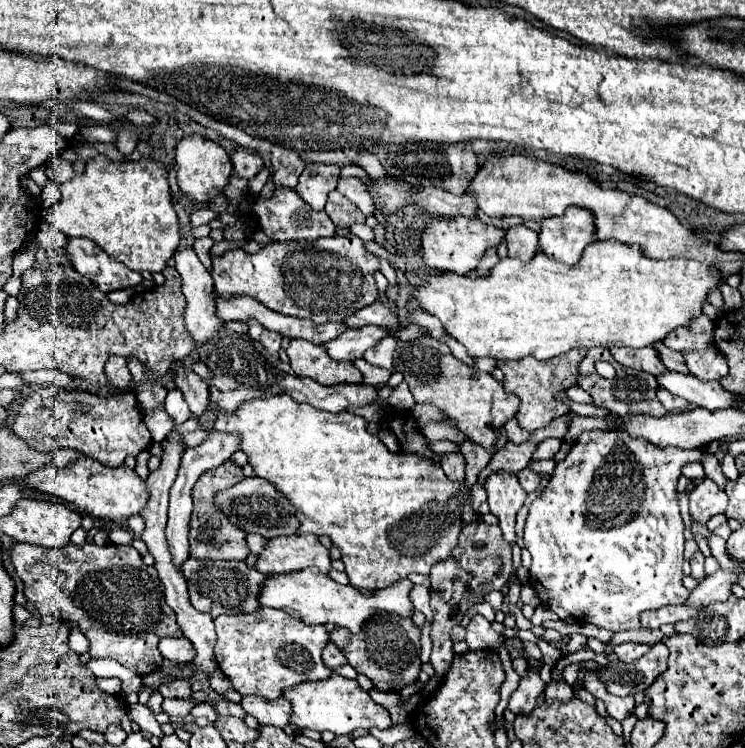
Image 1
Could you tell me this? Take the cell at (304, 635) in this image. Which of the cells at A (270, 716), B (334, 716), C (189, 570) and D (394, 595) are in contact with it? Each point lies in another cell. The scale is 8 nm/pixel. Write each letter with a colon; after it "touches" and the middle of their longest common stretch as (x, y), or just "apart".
A: touches (262, 697)
B: touches (307, 681)
C: touches (237, 612)
D: touches (292, 615)

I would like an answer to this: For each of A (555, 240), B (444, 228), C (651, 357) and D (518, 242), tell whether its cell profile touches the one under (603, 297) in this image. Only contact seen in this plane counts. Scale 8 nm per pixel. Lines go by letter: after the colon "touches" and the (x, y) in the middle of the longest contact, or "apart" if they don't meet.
A: touches (565, 262)
B: touches (451, 271)
C: touches (631, 348)
D: touches (521, 260)

